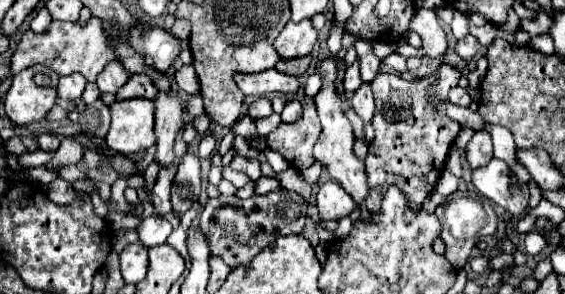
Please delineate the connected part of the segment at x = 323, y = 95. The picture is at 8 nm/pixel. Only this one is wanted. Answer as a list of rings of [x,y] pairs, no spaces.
[[[333,57],[325,59],[321,63],[321,79],[323,79],[323,87],[321,91],[315,95],[315,105],[317,105],[317,113],[319,113],[319,119],[321,119],[321,125],[323,125],[323,133],[315,145],[315,159],[321,161],[331,177],[337,181],[344,189],[355,199],[355,207],[359,209],[361,203],[367,199],[367,171],[365,171],[365,165],[363,161],[359,161],[353,153],[353,131],[351,131],[351,125],[347,121],[347,117],[343,115],[343,109],[341,109],[341,95],[337,93],[335,89],[335,75],[337,75],[337,63]]]

